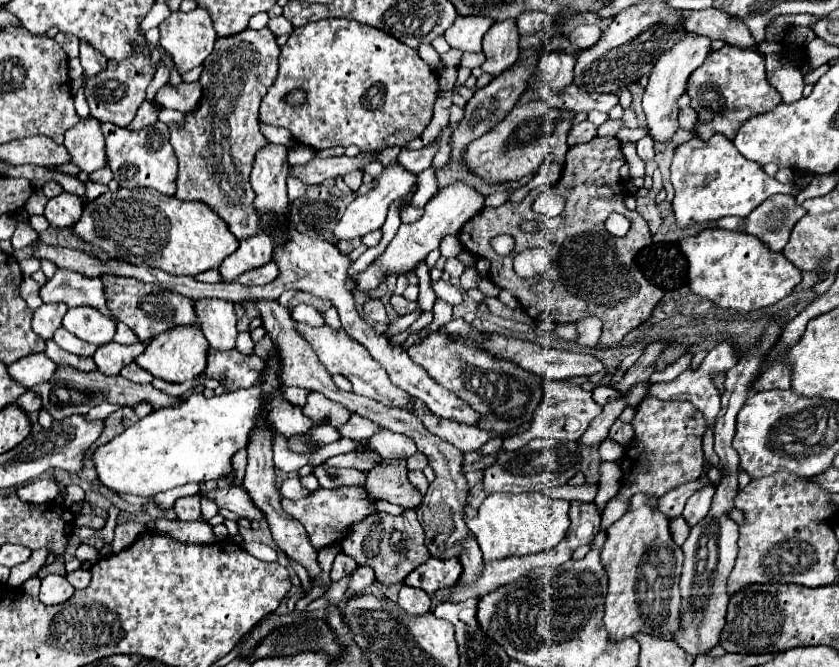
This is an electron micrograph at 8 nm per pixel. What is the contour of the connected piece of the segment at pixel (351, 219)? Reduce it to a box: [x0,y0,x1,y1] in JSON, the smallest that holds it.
[333,163,417,243]

